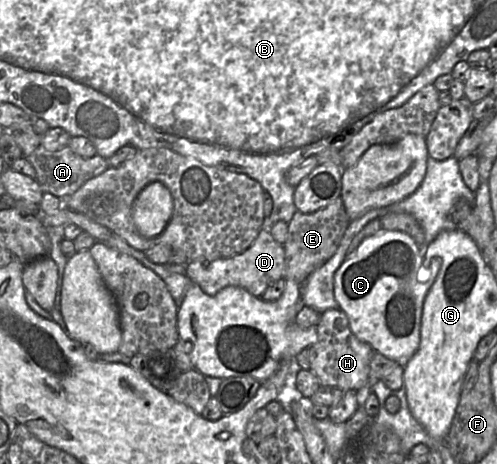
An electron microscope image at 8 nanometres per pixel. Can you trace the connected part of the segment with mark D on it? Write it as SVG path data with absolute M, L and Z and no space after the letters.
M261 230L253 244L244 252L213 261L189 261L185 272L193 283L210 296L225 287L236 286L261 297L271 284L285 278L285 249L283 244L275 241L270 230Z

